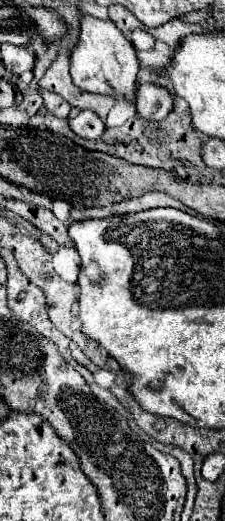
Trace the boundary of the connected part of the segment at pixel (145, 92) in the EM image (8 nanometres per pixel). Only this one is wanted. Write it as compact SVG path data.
M145 82L137 90L137 114L147 120L163 120L173 108L171 94L159 84Z

